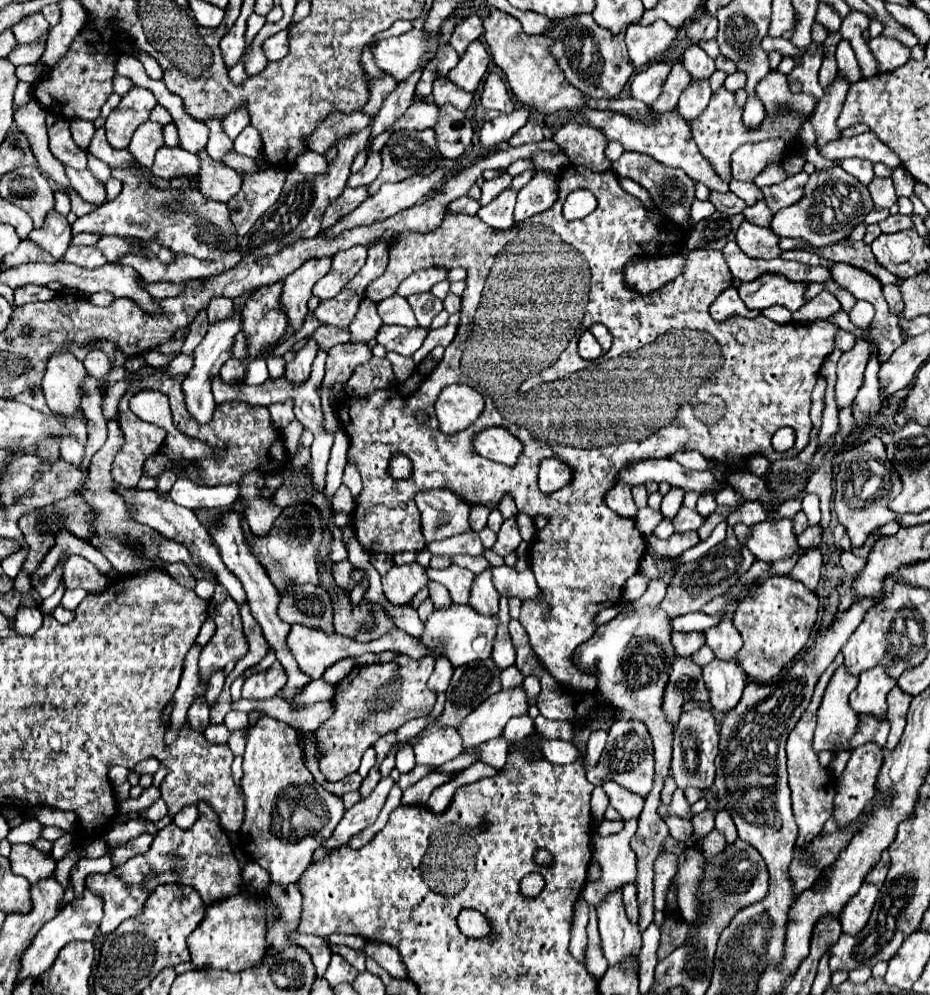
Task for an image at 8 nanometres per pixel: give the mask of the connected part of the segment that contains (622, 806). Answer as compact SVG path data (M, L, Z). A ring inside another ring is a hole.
M606 781L602 785L602 789L606 791L606 795L610 799L610 805L622 815L624 821L636 817L644 807L644 799L640 795L636 795L636 793L628 791L628 789L612 783L612 781Z

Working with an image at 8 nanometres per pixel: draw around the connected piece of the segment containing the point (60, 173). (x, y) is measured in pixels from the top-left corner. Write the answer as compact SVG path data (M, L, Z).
M30 101L28 105L20 107L14 113L14 123L20 131L24 131L30 139L32 151L36 153L36 159L40 163L40 167L62 187L70 189L68 185L68 177L64 173L64 165L60 161L56 161L56 157L52 157L50 149L48 149L48 131L44 125L46 119L46 109L38 103L38 101Z

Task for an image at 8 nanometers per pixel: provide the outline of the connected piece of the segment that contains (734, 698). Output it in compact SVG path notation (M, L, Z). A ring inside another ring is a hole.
M714 659L706 667L702 667L702 675L710 691L710 703L714 711L726 713L728 709L736 707L742 697L742 689L746 687L746 675L734 659Z

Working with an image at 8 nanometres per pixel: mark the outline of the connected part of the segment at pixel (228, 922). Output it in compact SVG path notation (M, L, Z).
M246 895L228 897L228 901L220 901L206 909L204 921L190 933L188 949L190 961L196 969L224 969L224 971L242 971L246 967L254 967L266 953L266 913L262 899L250 899Z

